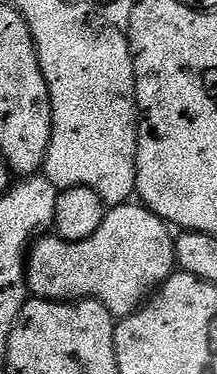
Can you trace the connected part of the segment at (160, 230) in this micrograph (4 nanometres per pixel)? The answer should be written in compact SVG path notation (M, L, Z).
M124 203L108 208L107 218L99 230L84 241L66 241L58 235L40 236L27 255L27 288L36 298L48 301L94 299L100 301L112 317L122 319L137 312L176 269L175 237L167 222L142 203Z

